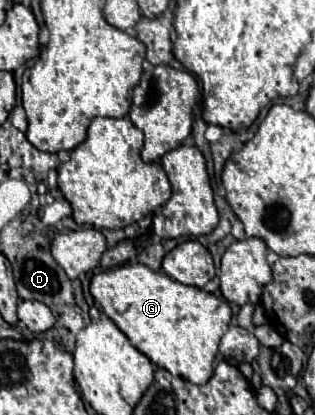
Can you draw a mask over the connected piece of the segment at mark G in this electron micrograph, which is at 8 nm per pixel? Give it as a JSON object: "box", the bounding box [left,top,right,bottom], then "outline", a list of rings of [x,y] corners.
{"box":[90,264,232,384],"outline":[[[143,264],[114,266],[95,274],[90,292],[131,344],[155,366],[191,384],[203,384],[211,378],[219,340],[227,332],[232,317],[225,300],[201,288],[175,282],[164,271],[155,272]]]}

